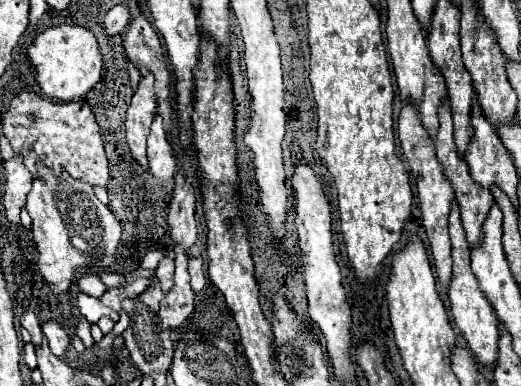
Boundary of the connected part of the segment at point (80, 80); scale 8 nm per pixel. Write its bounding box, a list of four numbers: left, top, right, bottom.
[27,25,101,101]

